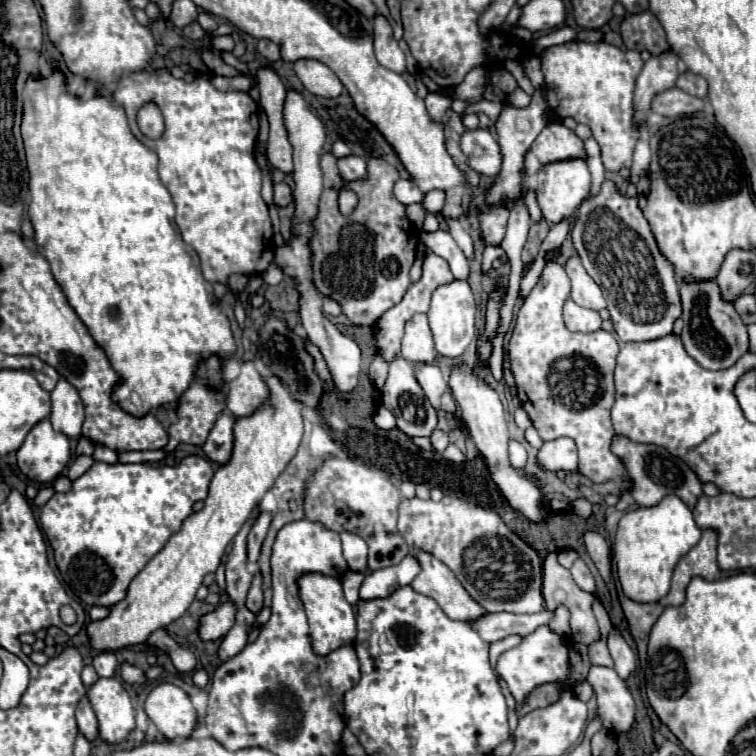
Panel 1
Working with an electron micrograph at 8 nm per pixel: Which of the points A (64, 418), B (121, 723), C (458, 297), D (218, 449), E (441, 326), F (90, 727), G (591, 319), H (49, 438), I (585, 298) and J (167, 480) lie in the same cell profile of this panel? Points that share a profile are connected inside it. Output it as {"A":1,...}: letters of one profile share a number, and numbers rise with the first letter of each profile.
{"A":1,"B":2,"C":3,"D":4,"E":3,"F":5,"G":6,"H":7,"I":8,"J":9}

